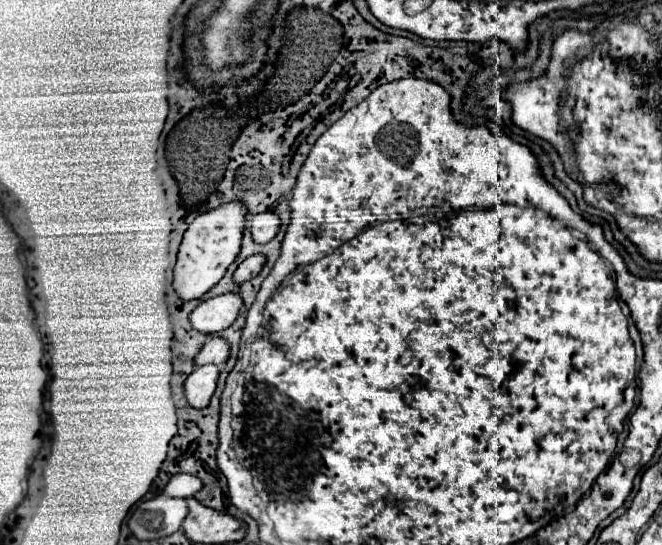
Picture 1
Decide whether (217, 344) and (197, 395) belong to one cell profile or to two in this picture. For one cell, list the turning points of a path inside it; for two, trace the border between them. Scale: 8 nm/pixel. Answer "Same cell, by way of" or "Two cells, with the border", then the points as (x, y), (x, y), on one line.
Two cells, with the border (195, 367), (201, 367), (202, 365), (209, 364), (219, 365), (223, 367)

